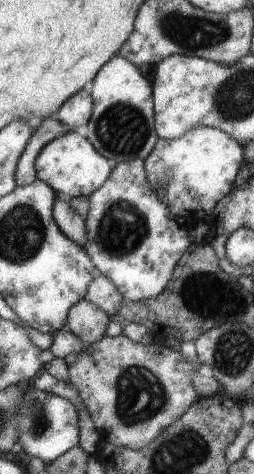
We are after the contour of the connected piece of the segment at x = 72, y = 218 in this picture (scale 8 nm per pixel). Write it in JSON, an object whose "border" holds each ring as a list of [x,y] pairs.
{"border":[[[59,196],[54,204],[54,216],[57,219],[58,227],[76,245],[86,250],[88,234],[86,220],[68,205],[67,198]]]}

